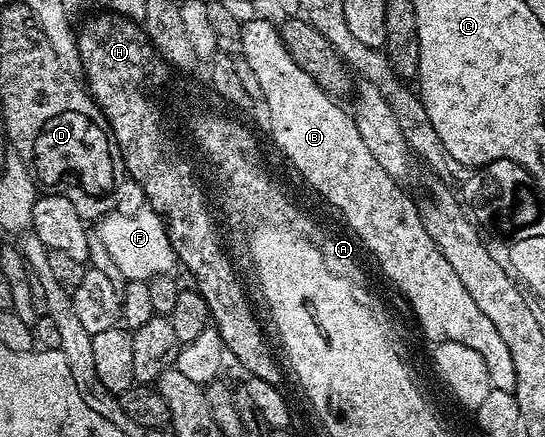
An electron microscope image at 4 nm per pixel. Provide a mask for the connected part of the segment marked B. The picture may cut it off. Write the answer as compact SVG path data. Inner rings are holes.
M260 16L258 21L243 23L242 37L244 37L244 51L248 53L248 62L252 62L252 70L260 74L260 86L264 86L264 94L268 94L268 106L272 110L272 126L276 126L276 142L292 154L292 162L352 218L352 226L368 238L368 246L380 254L380 262L384 262L384 270L408 290L408 298L416 302L416 310L420 310L420 322L424 322L424 330L428 334L436 334L436 338L460 338L460 344L468 342L501 342L502 336L498 333L498 328L494 328L494 323L474 304L470 292L466 292L462 280L458 280L458 272L442 256L438 244L430 240L430 232L426 232L424 227L424 216L421 207L416 207L412 203L410 195L404 191L405 187L396 182L384 169L374 160L374 155L370 148L366 148L366 143L362 141L362 136L358 133L356 122L347 109L344 110L337 99L331 98L329 94L319 86L286 52L286 44L282 44L277 23L268 22L267 17Z

